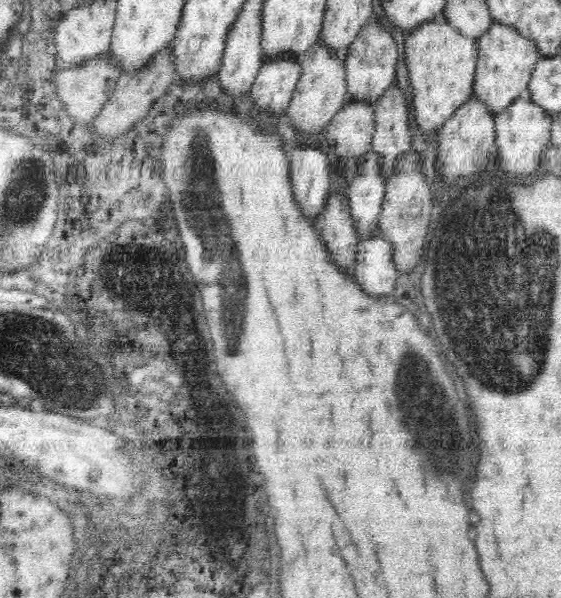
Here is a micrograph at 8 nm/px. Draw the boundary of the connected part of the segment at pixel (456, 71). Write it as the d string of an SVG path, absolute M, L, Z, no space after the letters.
M445 19L443 22L428 22L407 33L404 57L413 91L410 111L418 128L429 137L435 136L443 123L473 96L478 40L459 33Z

